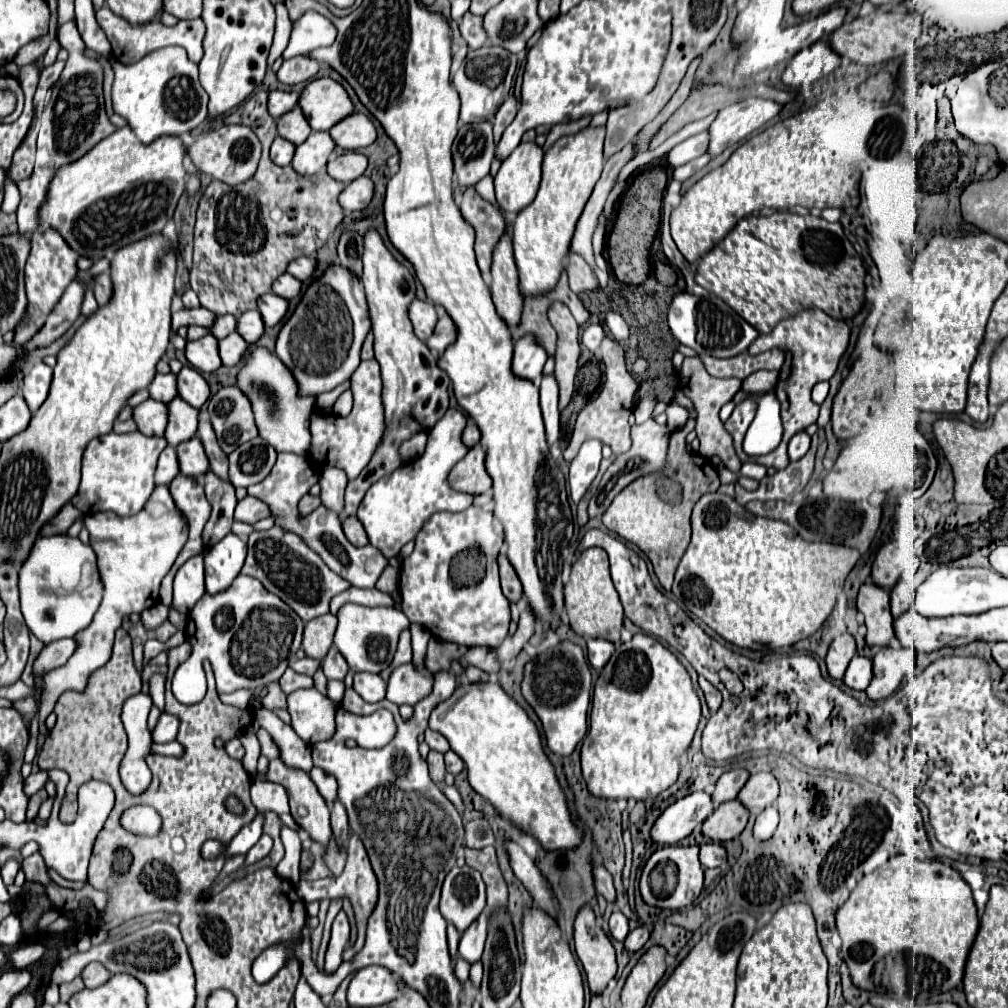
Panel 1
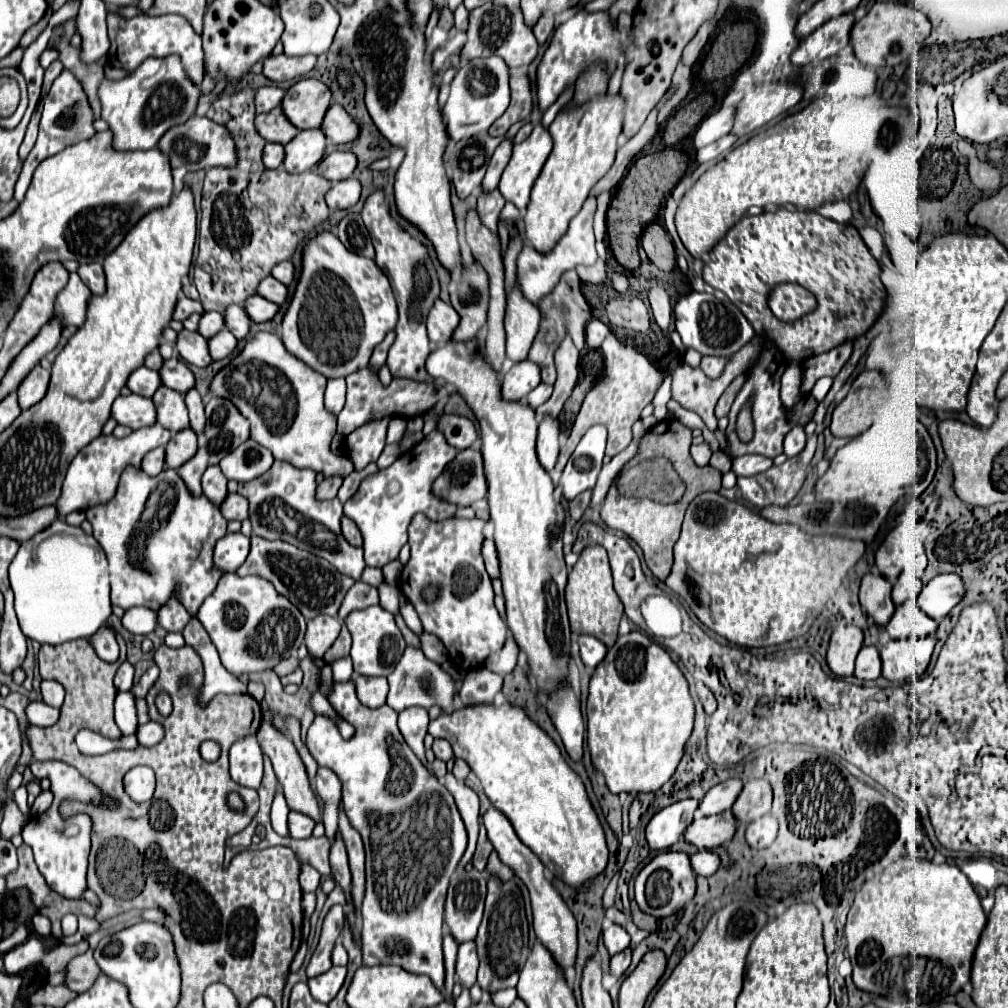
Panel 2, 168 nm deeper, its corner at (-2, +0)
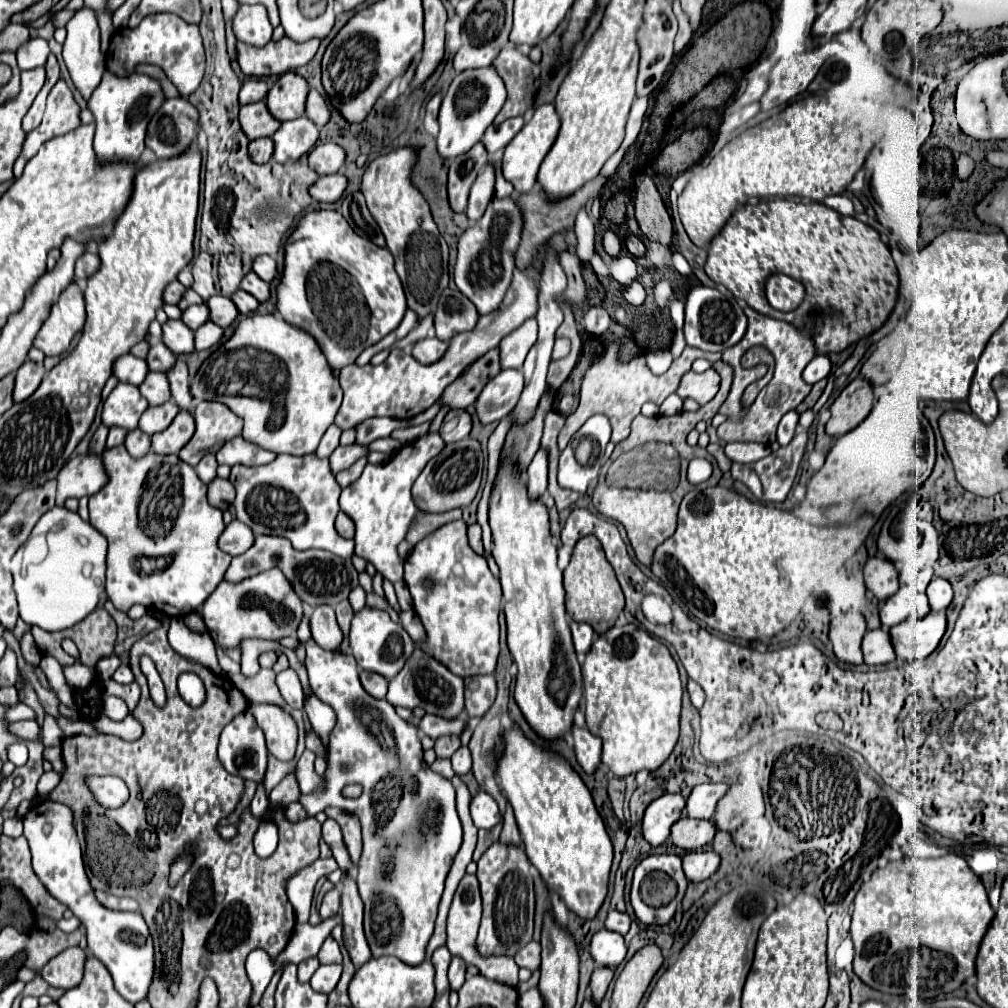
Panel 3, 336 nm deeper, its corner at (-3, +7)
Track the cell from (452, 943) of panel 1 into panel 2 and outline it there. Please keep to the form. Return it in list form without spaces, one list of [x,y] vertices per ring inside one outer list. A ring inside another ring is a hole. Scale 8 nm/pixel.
[[[452,934],[444,936],[444,962],[446,962],[446,990],[444,996],[450,998],[452,996],[452,986],[454,986],[454,966],[456,966],[456,952],[458,952],[458,944],[454,942]]]

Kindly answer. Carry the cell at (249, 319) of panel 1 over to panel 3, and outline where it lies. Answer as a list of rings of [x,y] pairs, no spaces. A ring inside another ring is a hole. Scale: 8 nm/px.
[[[213,295],[211,299],[205,301],[205,305],[209,307],[209,319],[223,329],[229,327],[235,321],[235,317],[239,315],[237,307],[233,307],[233,301],[229,297]]]

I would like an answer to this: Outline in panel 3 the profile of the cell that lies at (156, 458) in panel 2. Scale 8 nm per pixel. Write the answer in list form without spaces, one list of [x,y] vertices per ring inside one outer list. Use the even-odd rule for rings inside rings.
[[[141,429],[127,431],[123,445],[125,445],[125,449],[129,451],[129,455],[133,455],[133,457],[141,457],[141,455],[145,455],[147,451],[151,451],[151,447],[149,447],[149,435],[143,433]]]

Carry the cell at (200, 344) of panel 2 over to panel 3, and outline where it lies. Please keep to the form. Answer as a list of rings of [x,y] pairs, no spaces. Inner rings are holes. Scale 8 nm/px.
[[[167,321],[163,325],[163,343],[175,353],[193,353],[193,331],[189,327],[185,327],[185,323],[181,321]]]

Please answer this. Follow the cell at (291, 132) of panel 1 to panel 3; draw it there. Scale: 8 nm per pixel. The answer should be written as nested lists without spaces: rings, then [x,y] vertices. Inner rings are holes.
[[[263,101],[243,105],[239,109],[239,123],[247,139],[259,139],[259,137],[271,137],[273,131],[281,125],[273,115],[267,115],[267,107]]]

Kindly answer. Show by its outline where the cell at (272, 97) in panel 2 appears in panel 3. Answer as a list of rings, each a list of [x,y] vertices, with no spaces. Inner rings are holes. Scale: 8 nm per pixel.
[[[249,79],[243,83],[241,91],[239,91],[239,103],[247,105],[247,103],[255,103],[261,101],[265,97],[265,91],[269,91],[269,85],[261,79]]]

